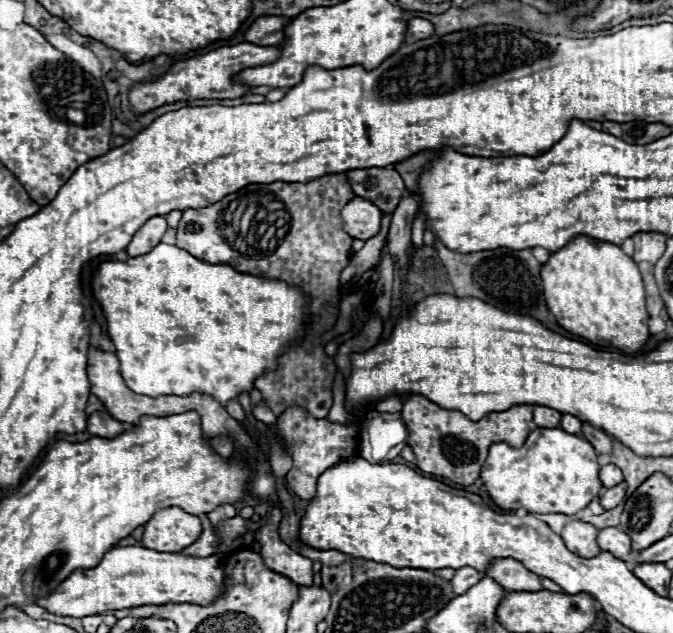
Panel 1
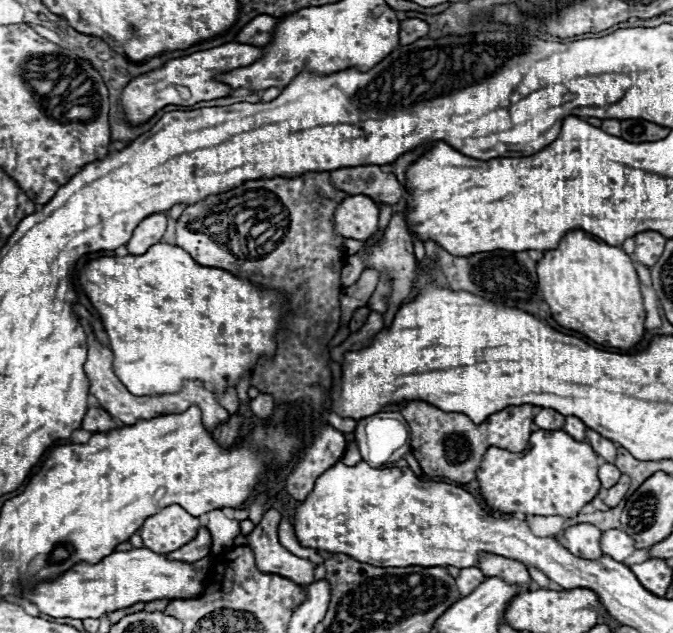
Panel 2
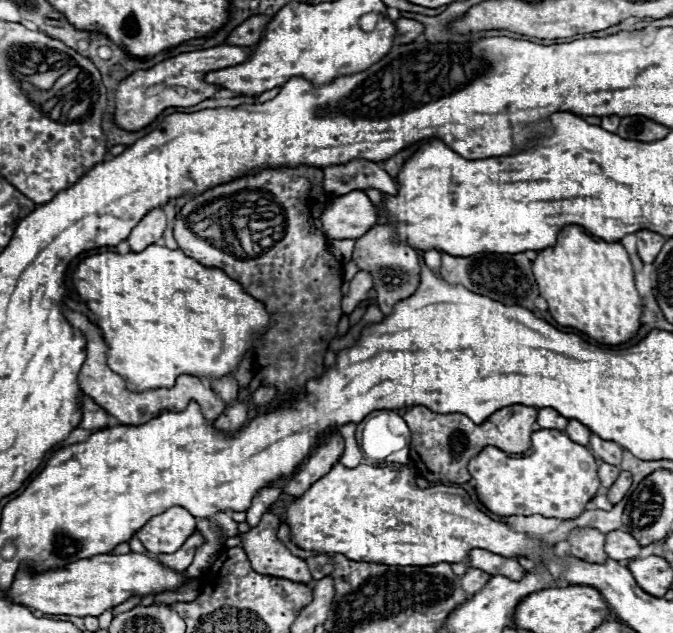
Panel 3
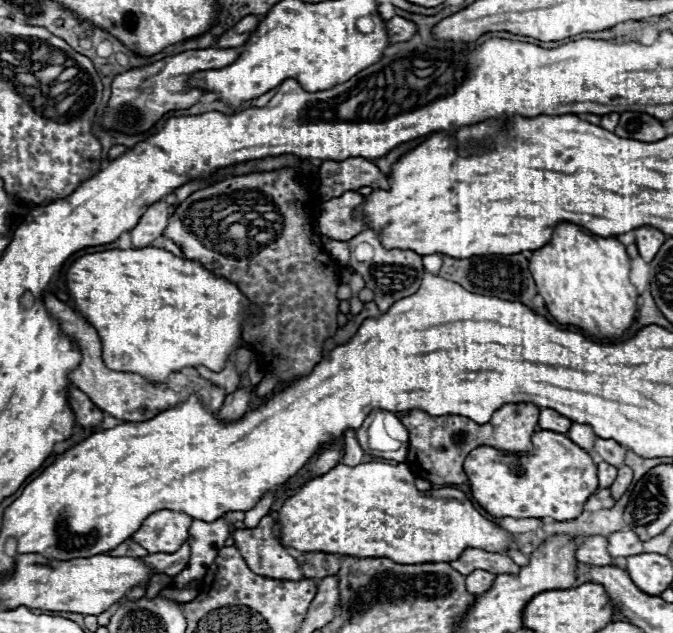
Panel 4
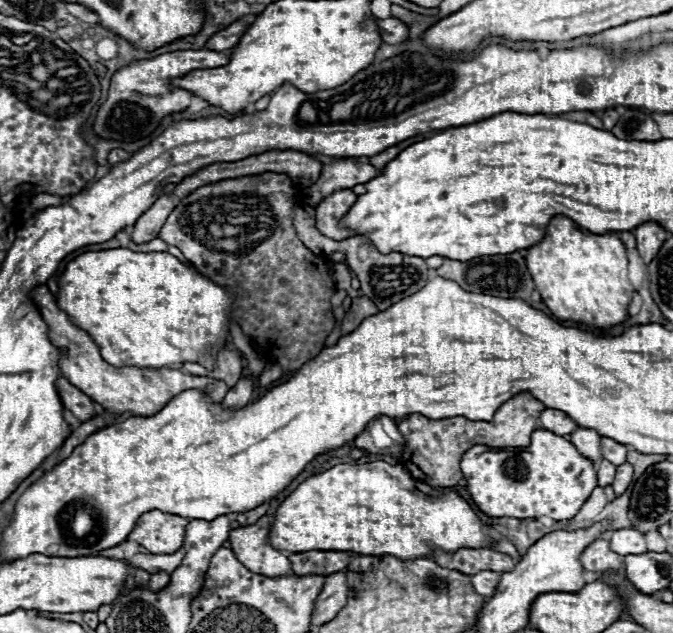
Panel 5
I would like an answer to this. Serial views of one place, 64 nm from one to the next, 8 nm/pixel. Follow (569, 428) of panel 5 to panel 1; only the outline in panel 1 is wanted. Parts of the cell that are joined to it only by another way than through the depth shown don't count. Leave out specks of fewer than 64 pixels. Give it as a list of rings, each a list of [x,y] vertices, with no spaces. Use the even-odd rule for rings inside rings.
[[[546,406],[534,408],[534,424],[538,428],[558,428],[560,420],[562,420],[562,414],[558,410],[552,410]]]

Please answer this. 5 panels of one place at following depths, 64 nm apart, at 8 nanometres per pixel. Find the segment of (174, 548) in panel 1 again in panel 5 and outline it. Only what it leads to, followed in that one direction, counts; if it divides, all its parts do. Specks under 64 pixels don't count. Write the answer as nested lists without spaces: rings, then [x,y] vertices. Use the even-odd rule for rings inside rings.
[[[152,510],[138,518],[132,532],[128,534],[128,540],[138,542],[152,554],[174,554],[174,550],[182,546],[184,528],[188,522],[188,518],[176,514]]]

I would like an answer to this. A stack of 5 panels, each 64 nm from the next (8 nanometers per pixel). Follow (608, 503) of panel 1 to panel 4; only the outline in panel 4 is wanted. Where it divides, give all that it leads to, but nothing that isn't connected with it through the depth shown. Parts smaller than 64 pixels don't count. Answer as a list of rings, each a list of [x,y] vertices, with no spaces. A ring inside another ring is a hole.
[[[622,466],[622,468],[618,468],[618,476],[616,476],[614,484],[610,486],[614,500],[618,500],[618,498],[620,498],[620,496],[622,496],[622,494],[628,490],[630,482],[632,482],[632,470],[630,470],[628,466]]]

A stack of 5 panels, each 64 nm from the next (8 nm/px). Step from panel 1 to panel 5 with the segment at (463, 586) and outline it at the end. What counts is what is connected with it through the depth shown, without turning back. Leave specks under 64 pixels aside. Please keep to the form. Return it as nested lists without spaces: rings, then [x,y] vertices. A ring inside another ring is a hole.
[[[482,570],[478,574],[472,576],[472,586],[478,594],[490,598],[496,594],[496,588],[498,588],[498,582],[500,582],[500,574],[498,572],[492,572],[492,570]]]

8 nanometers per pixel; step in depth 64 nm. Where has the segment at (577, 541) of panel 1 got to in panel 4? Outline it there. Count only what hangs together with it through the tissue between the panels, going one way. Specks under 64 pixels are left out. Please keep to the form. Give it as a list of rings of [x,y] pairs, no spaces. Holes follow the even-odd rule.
[[[586,536],[582,546],[576,550],[576,558],[582,564],[590,564],[590,566],[612,566],[616,564],[616,560],[608,554],[608,540],[604,536]]]

